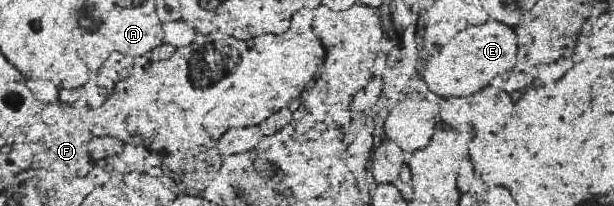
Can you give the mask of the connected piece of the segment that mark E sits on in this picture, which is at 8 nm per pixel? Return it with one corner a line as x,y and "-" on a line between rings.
489,20
479,26
467,26
449,44
439,50
439,56
425,68
425,84
439,98
469,98
473,92
489,86
493,78
507,74
515,66
519,38
513,26

